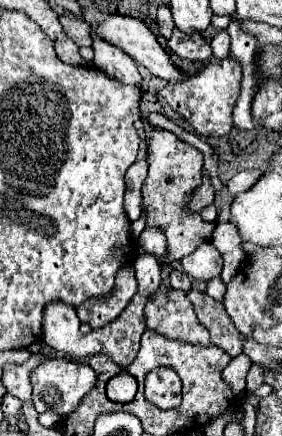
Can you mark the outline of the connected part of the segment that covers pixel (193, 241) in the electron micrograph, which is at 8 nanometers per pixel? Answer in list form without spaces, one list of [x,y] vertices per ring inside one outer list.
[[[155,130],[147,146],[147,158],[149,158],[149,176],[143,184],[143,206],[147,208],[147,224],[165,230],[169,254],[163,262],[175,262],[191,254],[203,242],[211,240],[213,230],[217,226],[215,222],[211,224],[203,222],[199,214],[183,210],[191,190],[195,190],[201,180],[203,154],[197,148],[181,142],[175,134],[167,130]]]

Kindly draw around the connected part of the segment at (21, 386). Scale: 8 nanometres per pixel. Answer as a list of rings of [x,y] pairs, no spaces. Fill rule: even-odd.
[[[33,354],[31,360],[27,360],[25,364],[19,364],[19,366],[7,366],[3,370],[3,376],[1,376],[1,382],[5,384],[7,392],[17,396],[23,404],[25,402],[31,402],[31,372],[35,366],[39,366],[41,362],[41,354]]]

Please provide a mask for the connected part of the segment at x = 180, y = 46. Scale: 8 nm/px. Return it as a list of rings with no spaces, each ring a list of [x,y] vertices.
[[[175,28],[171,40],[167,42],[167,46],[169,46],[171,52],[179,54],[181,58],[189,58],[189,60],[203,62],[203,60],[207,60],[211,56],[211,46],[205,40],[205,36],[199,34],[199,32],[185,34],[179,28]]]

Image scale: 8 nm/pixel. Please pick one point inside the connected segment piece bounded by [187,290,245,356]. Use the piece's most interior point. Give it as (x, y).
(211, 313)

